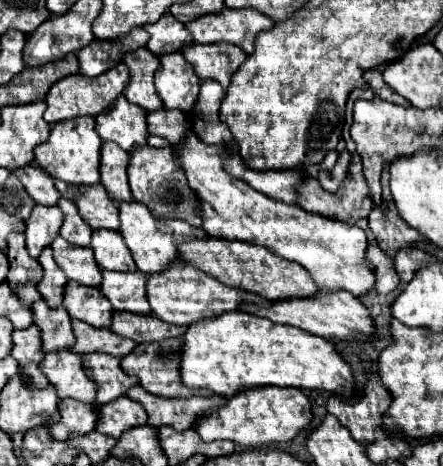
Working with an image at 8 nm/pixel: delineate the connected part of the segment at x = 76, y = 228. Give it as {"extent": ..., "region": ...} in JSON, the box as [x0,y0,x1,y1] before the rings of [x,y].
{"extent":[58,197,92,247],"region":[[[64,197],[58,199],[58,207],[60,207],[62,215],[64,215],[64,223],[62,223],[60,235],[66,241],[70,241],[72,245],[90,247],[90,233],[92,233],[92,229],[82,221],[82,217],[78,213],[78,207],[70,199],[64,199]]]}

